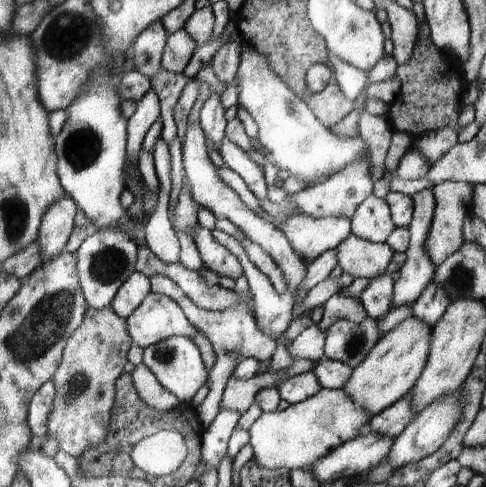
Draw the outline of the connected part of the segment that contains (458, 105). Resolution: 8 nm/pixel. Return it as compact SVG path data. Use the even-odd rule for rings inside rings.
M426 20L418 25L417 37L414 43L412 56L406 64L398 66L396 75L401 82L399 97L391 105L387 114L387 119L392 129L400 132L407 132L412 138L419 138L428 131L438 129L460 129L460 116L465 104L465 92L470 86L468 77L465 75L462 61L458 55L452 51L443 51L431 41L431 29Z

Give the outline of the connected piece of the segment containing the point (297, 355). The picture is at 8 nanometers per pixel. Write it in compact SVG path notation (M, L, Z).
M312 324L311 327L302 330L295 340L288 344L287 351L292 360L305 359L318 361L325 357L324 342L326 331Z

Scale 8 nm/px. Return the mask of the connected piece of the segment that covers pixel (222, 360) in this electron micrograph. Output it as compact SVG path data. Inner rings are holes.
M157 273L156 276L152 276L151 280L153 291L174 298L182 308L184 308L188 318L190 318L200 330L206 332L206 334L210 336L210 340L214 342L214 346L216 346L218 364L216 364L214 370L211 370L212 378L210 382L208 382L208 384L210 384L210 392L207 399L200 406L201 420L204 420L205 427L210 428L220 415L226 388L228 388L230 378L232 378L232 372L236 370L238 363L242 362L244 358L256 358L259 363L257 375L262 375L266 371L266 366L275 352L277 342L272 340L272 338L268 338L268 336L264 336L264 334L258 330L256 321L254 320L254 314L252 313L253 306L250 305L248 300L240 302L238 306L232 306L230 310L222 310L222 312L208 311L204 308L200 308L168 274Z

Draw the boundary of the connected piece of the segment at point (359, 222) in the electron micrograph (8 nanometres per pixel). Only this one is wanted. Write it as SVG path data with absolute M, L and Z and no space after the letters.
M373 195L360 202L350 223L353 234L374 243L386 243L395 228L386 200Z

